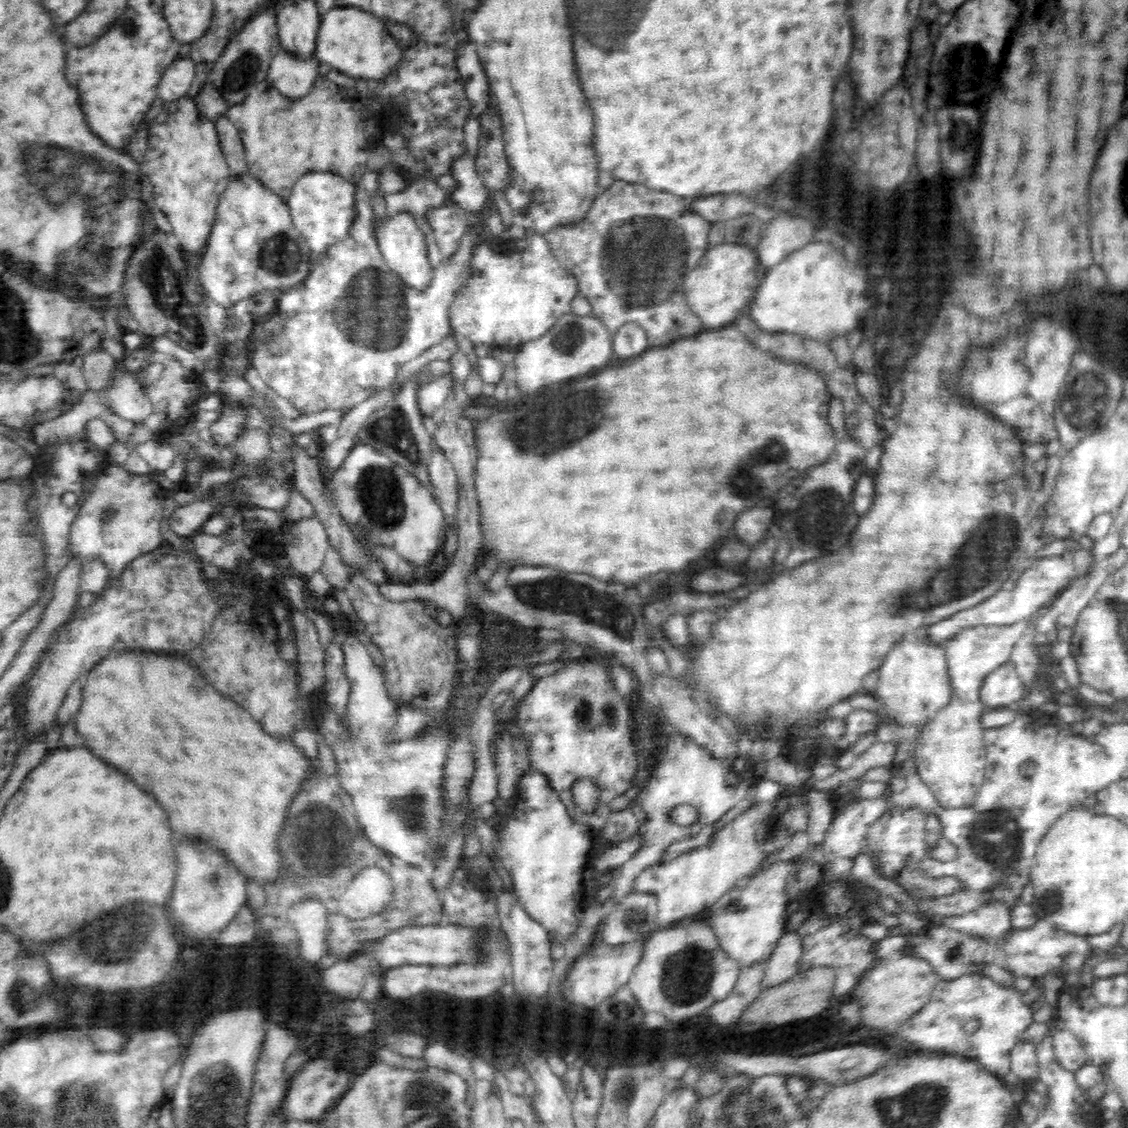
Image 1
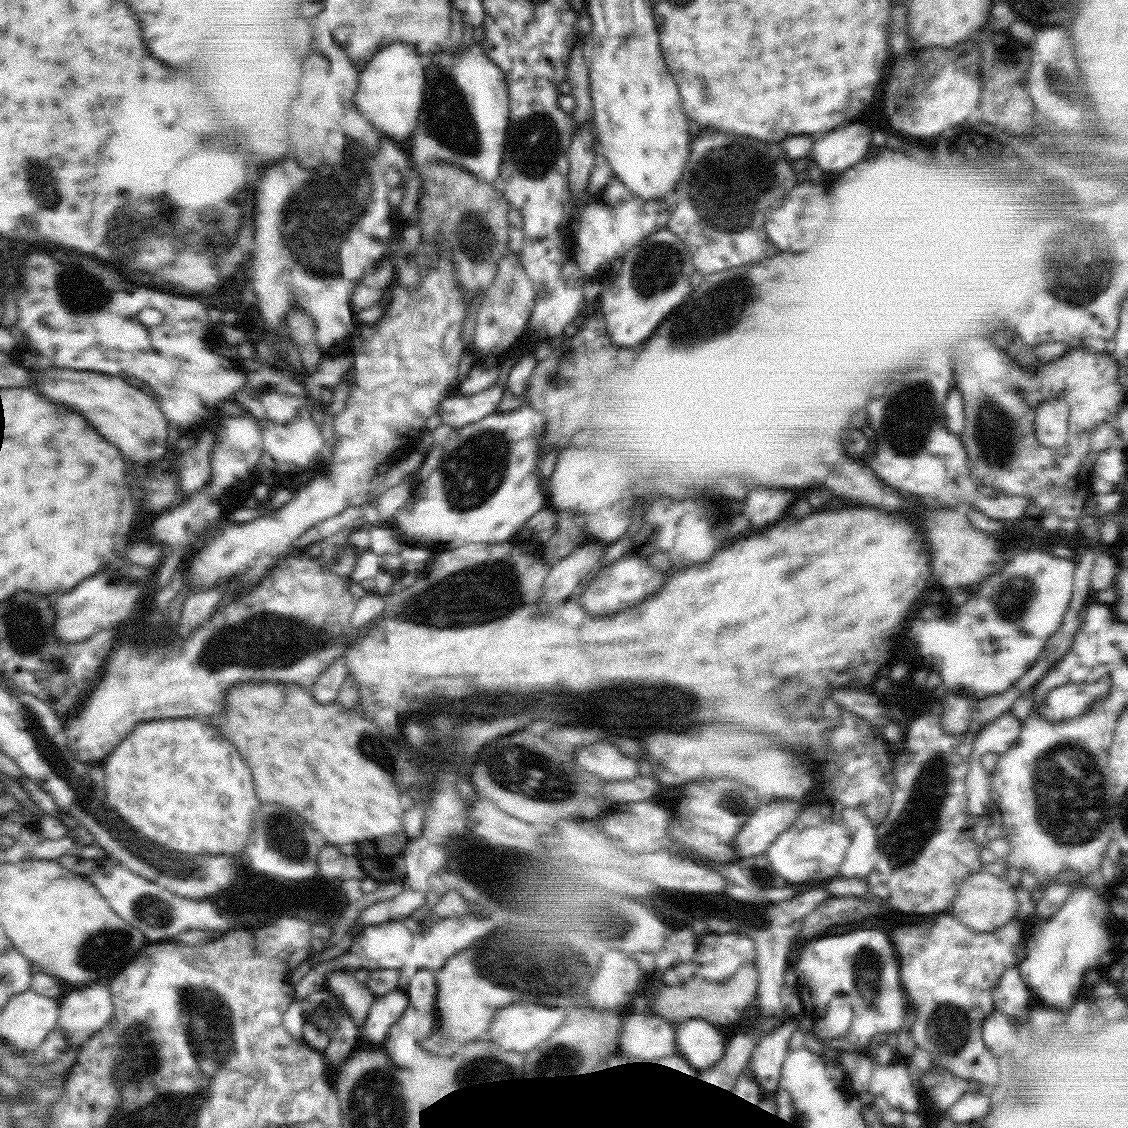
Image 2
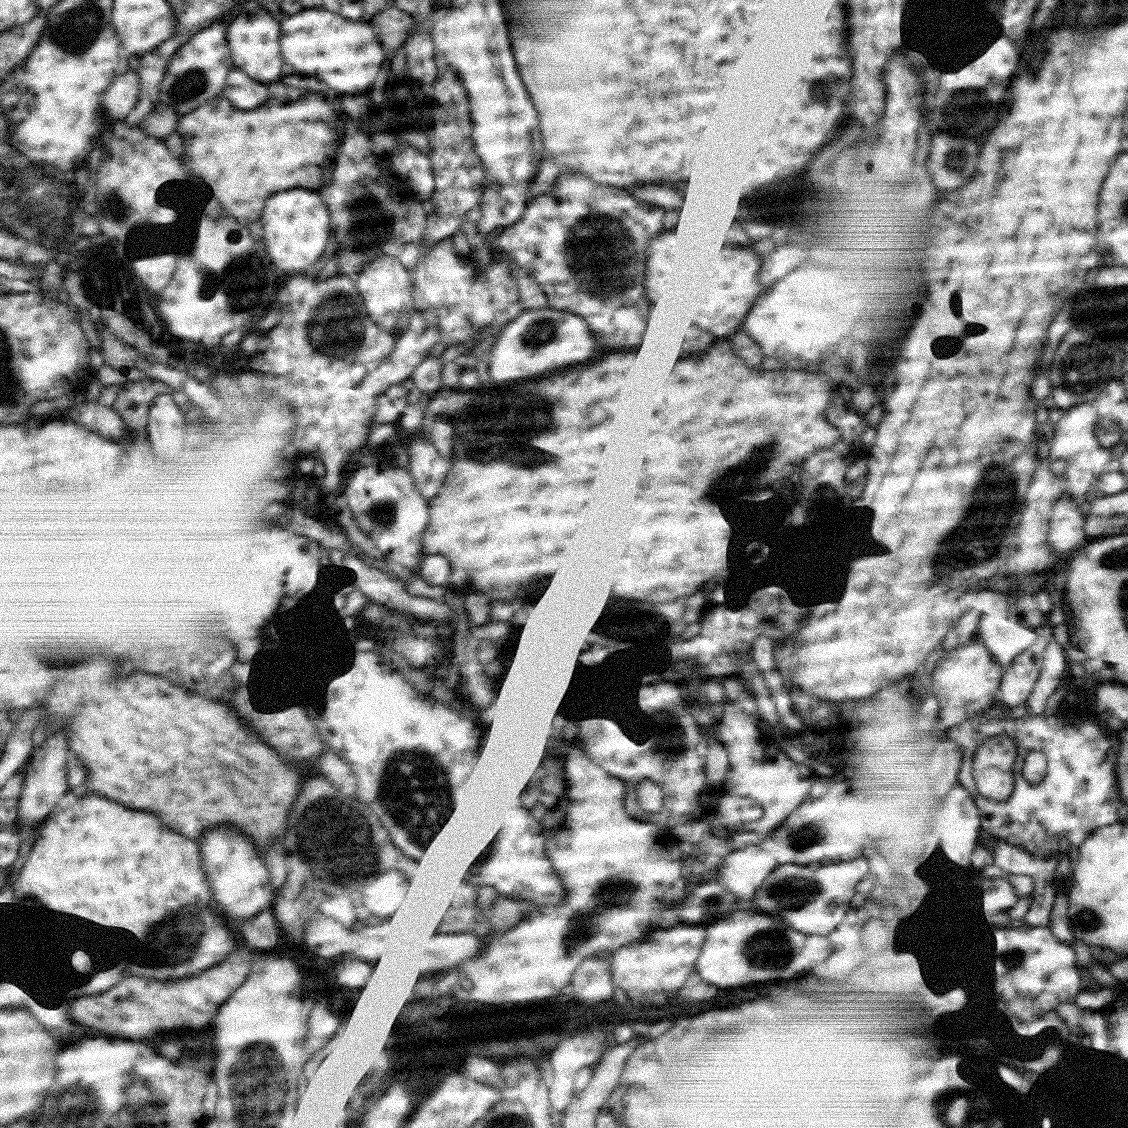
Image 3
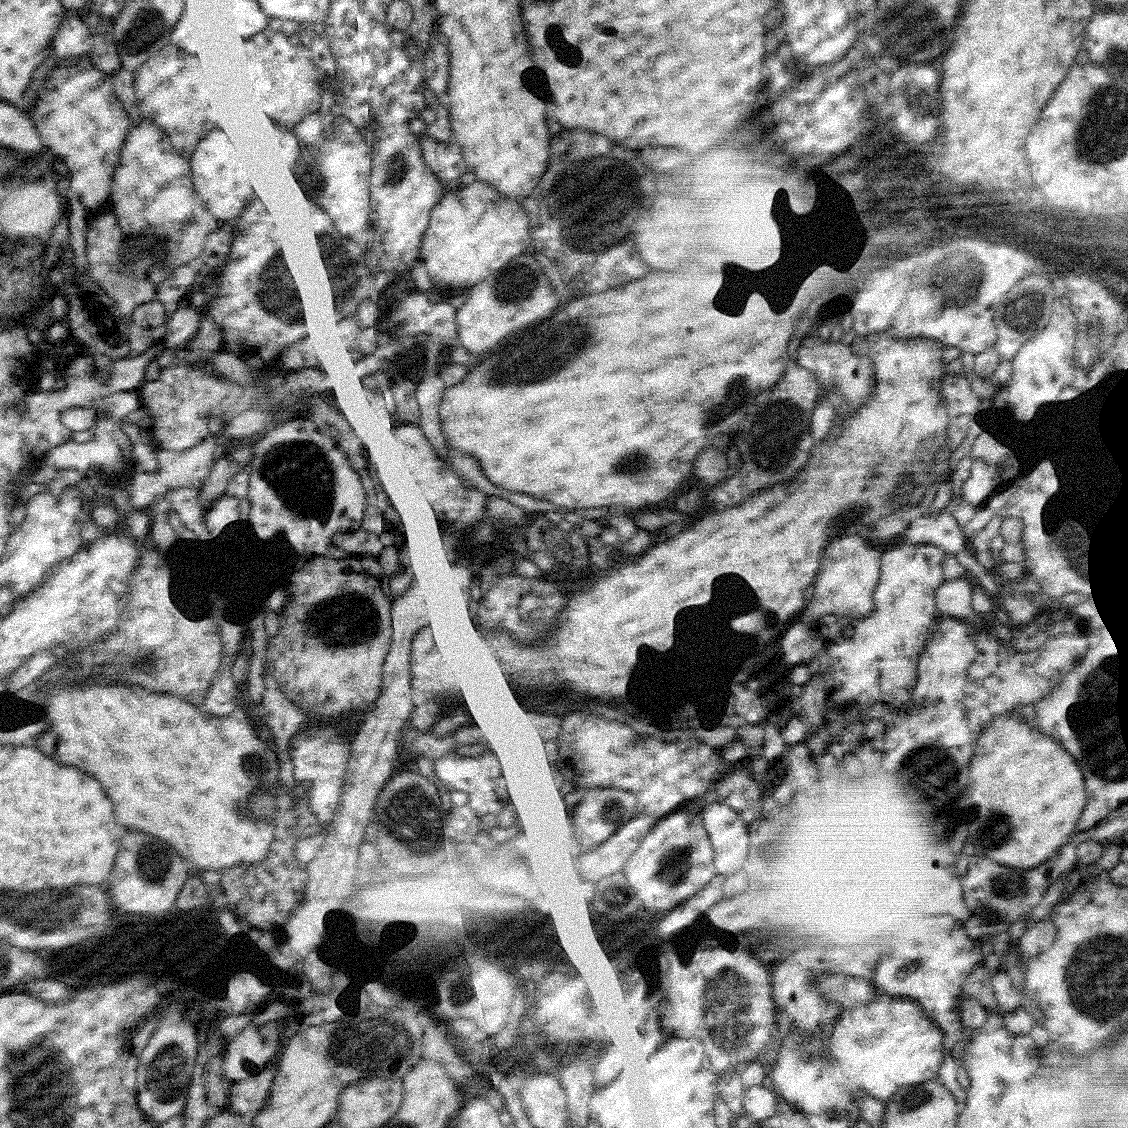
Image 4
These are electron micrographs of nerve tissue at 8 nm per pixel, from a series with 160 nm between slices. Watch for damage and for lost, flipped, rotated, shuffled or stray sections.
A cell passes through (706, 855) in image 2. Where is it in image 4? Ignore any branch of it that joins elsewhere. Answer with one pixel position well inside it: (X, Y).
(600, 814)

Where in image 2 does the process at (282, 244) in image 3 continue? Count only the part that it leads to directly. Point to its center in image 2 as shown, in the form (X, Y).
(392, 90)

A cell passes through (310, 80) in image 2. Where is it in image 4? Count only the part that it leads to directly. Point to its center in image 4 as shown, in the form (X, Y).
(152, 195)

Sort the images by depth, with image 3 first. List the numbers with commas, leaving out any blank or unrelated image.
3, 1, 4, 2

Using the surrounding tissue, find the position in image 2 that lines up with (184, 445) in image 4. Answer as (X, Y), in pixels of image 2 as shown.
(374, 431)

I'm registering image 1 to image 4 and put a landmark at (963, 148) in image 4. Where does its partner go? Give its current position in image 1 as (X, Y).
(1012, 199)

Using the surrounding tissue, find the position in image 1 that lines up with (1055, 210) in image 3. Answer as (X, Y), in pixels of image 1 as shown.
(1053, 190)

